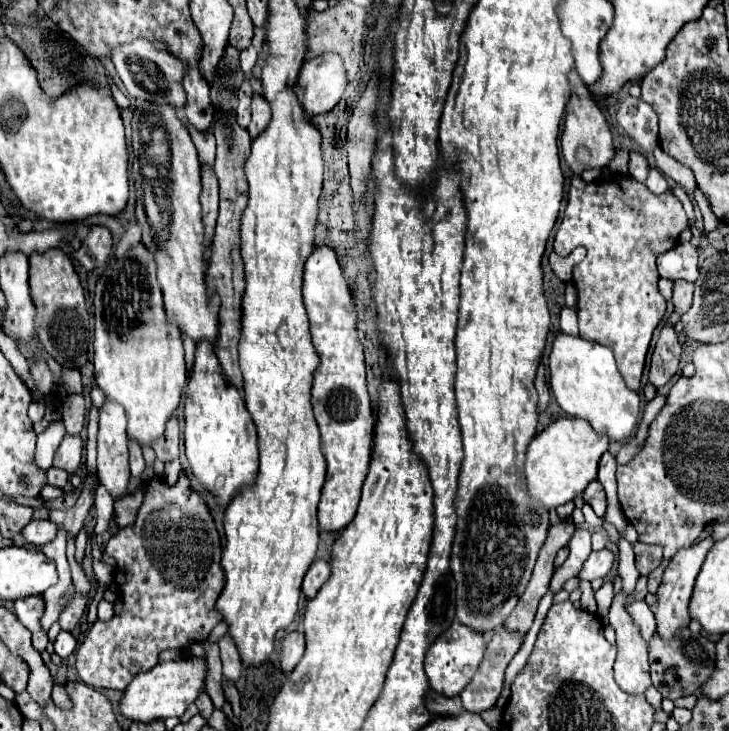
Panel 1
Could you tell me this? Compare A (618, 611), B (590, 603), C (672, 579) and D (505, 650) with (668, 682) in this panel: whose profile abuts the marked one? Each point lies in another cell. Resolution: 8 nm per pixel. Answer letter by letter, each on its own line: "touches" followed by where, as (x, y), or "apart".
A: touches (649, 664)
B: apart
C: touches (672, 636)
D: apart

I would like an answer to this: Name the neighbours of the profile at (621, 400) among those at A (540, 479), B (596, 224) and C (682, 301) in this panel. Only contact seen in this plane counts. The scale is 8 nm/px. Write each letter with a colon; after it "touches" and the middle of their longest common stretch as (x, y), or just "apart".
A: touches (590, 425)
B: touches (614, 359)
C: apart

